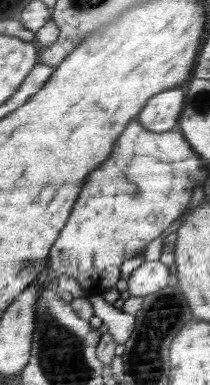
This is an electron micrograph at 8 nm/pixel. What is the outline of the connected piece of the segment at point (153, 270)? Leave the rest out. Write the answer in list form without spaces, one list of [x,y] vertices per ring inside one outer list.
[[[144,261],[142,265],[134,269],[127,280],[127,296],[142,296],[157,293],[169,285],[172,272],[165,263],[156,261]]]

